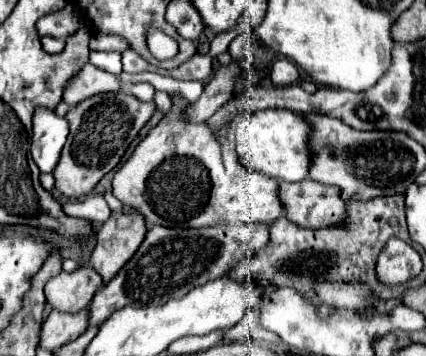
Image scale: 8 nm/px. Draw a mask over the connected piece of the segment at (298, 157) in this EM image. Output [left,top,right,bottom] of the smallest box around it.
[234,108,312,182]

